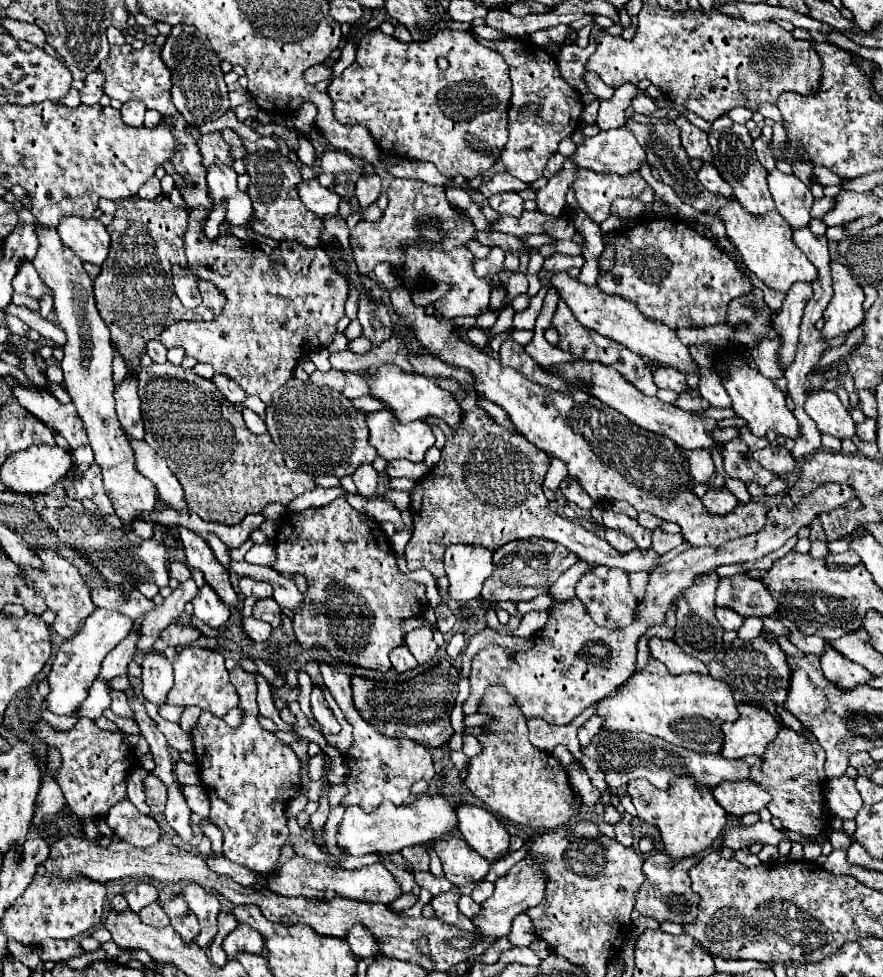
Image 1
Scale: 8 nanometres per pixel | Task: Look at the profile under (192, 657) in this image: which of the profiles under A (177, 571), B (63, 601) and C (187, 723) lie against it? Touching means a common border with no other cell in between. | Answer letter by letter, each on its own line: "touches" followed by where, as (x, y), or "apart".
A: apart
B: apart
C: touches (194, 705)

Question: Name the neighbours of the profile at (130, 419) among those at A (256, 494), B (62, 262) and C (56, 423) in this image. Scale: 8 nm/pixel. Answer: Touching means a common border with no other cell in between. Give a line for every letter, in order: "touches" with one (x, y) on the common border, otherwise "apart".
A: touches (140, 408)
B: touches (115, 413)
C: apart

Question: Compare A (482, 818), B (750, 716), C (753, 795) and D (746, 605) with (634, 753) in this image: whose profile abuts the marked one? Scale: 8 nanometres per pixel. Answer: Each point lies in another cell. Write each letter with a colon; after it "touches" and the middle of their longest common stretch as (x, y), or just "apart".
A: apart
B: touches (729, 758)
C: touches (730, 780)
D: apart

